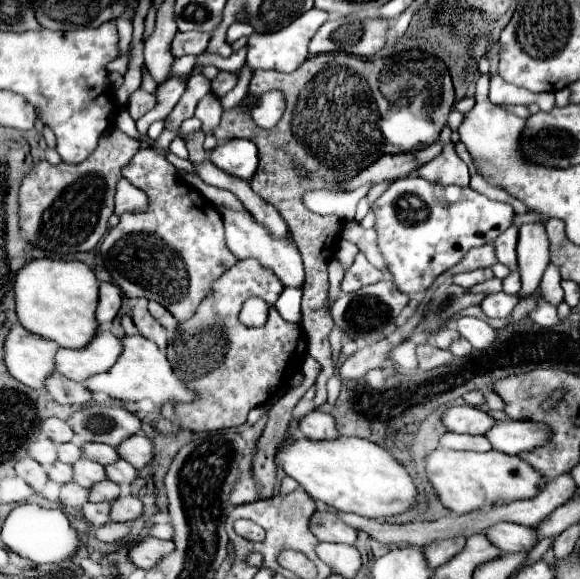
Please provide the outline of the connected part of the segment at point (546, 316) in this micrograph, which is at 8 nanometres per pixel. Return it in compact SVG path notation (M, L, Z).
M535 293L539 297L539 305L537 309L529 315L535 323L543 325L543 327L555 327L559 323L559 317L557 317L557 307L555 305L549 305L539 293Z

